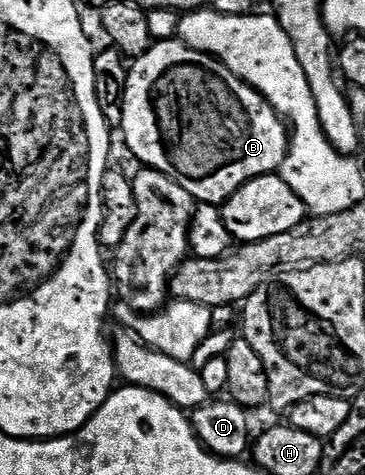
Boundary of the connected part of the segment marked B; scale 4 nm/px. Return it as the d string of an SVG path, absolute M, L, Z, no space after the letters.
M176 37L154 42L147 53L132 60L119 131L125 134L130 153L141 165L149 169L165 169L170 163L183 189L187 189L198 204L209 203L205 205L224 204L247 181L280 172L285 156L289 154L291 138L286 120L256 88L231 73L231 69L219 59L191 49Z

